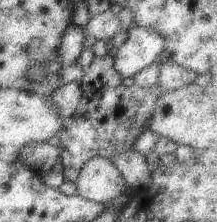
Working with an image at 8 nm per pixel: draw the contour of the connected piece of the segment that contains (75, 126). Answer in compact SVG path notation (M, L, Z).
M112 52L103 56L96 56L92 63L85 69L84 76L80 81L58 86L45 98L55 105L58 115L62 120L61 132L57 135L56 147L59 148L59 156L63 163L65 181L77 180L82 166L93 157L101 157L109 160L111 157L126 153L131 150L133 143L149 127L149 119L154 111L157 97L164 93L158 85L141 88L134 84L131 87L122 84L123 77L114 69Z

